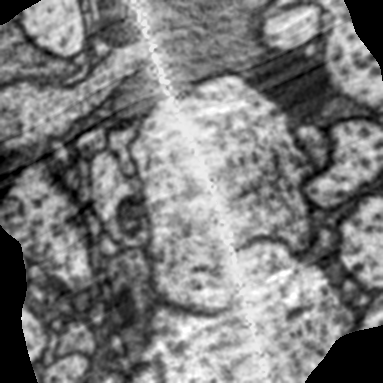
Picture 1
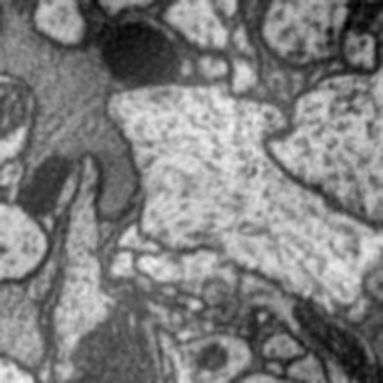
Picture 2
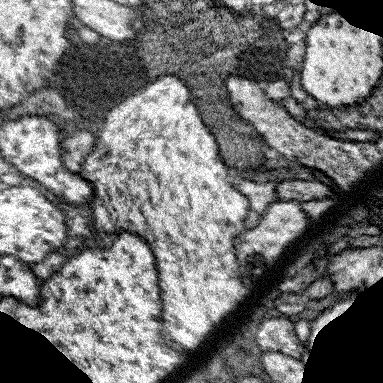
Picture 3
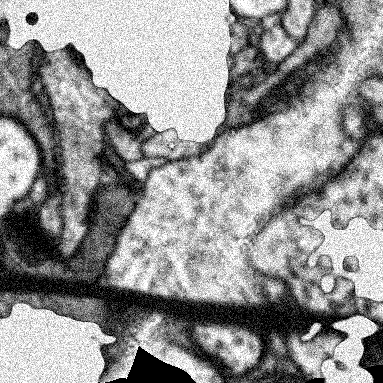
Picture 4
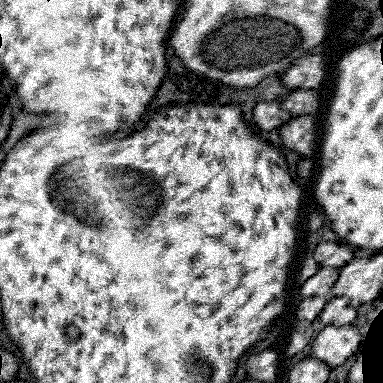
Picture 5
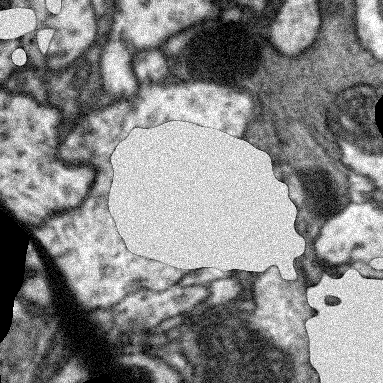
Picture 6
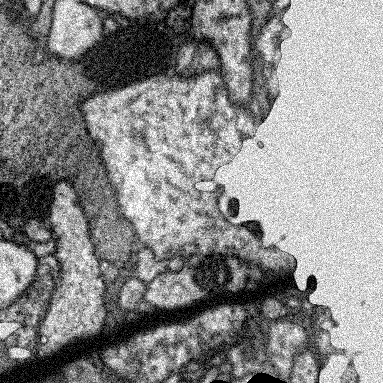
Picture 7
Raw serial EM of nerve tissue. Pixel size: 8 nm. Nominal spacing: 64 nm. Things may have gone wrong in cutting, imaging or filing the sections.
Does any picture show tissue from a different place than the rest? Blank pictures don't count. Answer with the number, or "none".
5

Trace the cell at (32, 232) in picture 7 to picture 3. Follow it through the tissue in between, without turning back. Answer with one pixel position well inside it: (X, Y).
(277, 90)

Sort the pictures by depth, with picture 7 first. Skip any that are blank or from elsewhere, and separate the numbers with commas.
7, 1, 3, 4, 2, 6

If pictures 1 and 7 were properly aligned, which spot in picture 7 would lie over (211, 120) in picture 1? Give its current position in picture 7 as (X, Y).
(136, 153)

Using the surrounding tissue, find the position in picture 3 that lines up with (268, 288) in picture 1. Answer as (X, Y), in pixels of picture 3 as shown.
(134, 281)

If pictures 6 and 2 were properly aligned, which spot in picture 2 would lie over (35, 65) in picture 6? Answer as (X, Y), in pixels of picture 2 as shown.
(322, 54)

